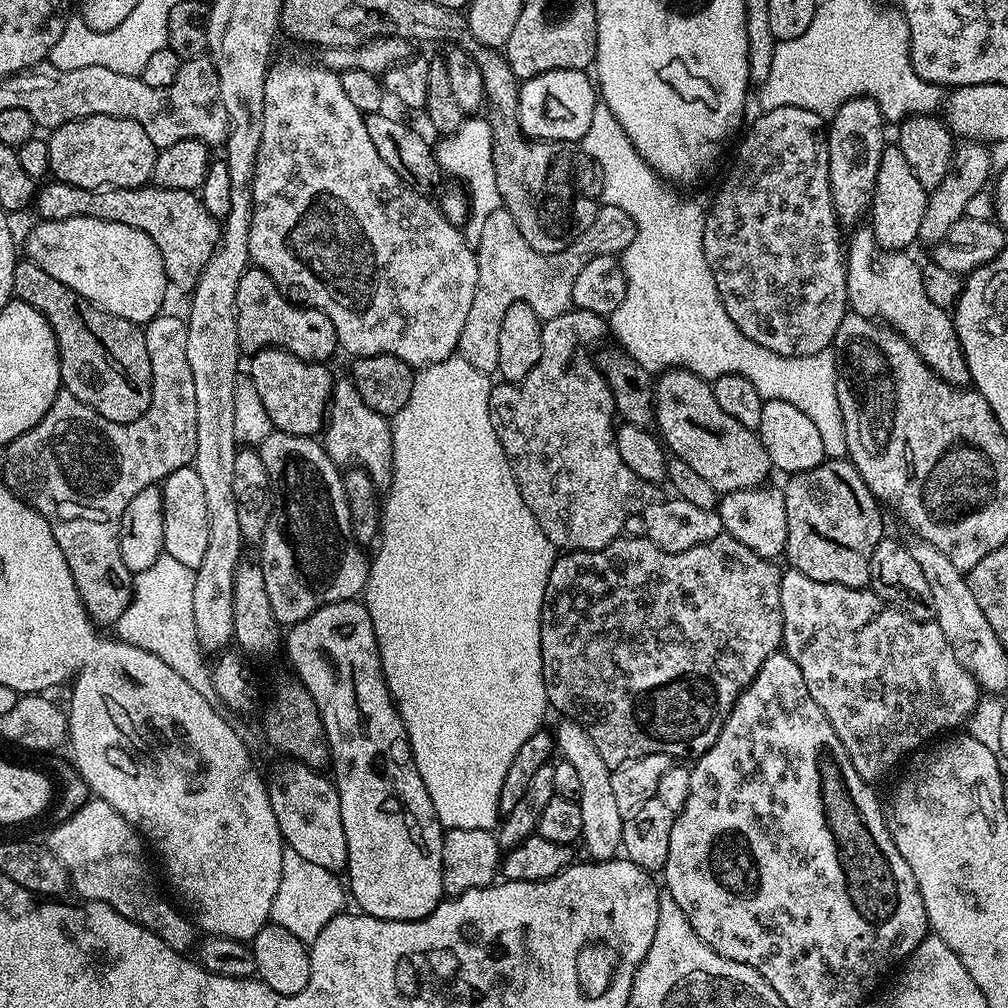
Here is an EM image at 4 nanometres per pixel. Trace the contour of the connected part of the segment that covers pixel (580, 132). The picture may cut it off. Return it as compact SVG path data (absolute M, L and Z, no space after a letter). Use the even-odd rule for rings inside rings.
M571 68L538 74L520 85L520 129L533 140L583 141L586 130L590 130L597 103L598 88L587 71Z

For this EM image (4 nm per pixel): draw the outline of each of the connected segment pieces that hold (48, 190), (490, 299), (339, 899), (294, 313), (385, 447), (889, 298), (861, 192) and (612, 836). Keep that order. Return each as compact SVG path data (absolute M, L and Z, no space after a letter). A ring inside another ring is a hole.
M53 179L36 193L34 209L40 220L66 218L98 218L102 222L118 222L142 230L158 246L166 270L166 278L173 289L191 293L198 278L220 245L221 221L206 210L196 192L145 186L142 188L83 188L70 186Z
M604 204L596 212L596 221L588 229L581 231L575 242L566 246L566 250L555 252L554 254L542 254L535 252L522 238L514 218L502 206L496 209L485 218L480 224L480 237L474 240L474 251L478 262L478 286L474 290L474 302L470 302L470 314L466 318L466 326L462 326L460 335L460 346L458 354L474 366L474 370L485 374L496 372L498 366L498 333L502 327L502 317L506 310L514 302L526 302L532 305L534 314L538 314L541 322L550 318L558 318L558 314L569 311L572 308L572 295L574 294L574 281L578 278L578 273L590 262L599 256L616 256L623 253L630 242L634 242L636 237L636 223L626 214L626 210L618 210L618 206Z
M285 847L282 854L282 878L278 882L278 894L274 894L271 923L290 930L294 938L313 942L312 940L321 939L324 936L324 927L326 922L330 922L330 918L345 911L344 896L346 900L346 888L337 873L326 870L322 866L314 866L314 862L306 862L306 858L302 858L295 850Z
M255 266L247 268L242 274L242 282L238 282L236 321L238 342L248 354L261 352L264 348L285 348L303 360L328 362L338 352L334 322L318 310L293 304L278 285Z
M337 379L332 385L332 398L328 401L328 415L322 429L322 443L337 466L359 465L380 490L387 489L391 484L394 445L389 417L370 410L370 406L362 402L362 394L358 394L351 379Z
M860 226L853 232L856 233L846 240L849 309L859 316L883 322L906 338L906 342L918 350L922 362L926 362L926 366L930 366L930 370L934 370L934 374L946 382L957 386L967 385L968 367L958 342L956 327L945 309L934 306L934 302L926 298L921 265L915 264L907 251L891 252L888 248L882 248L878 238L874 238L871 227Z
M855 96L837 112L831 113L830 123L826 128L830 154L830 190L836 218L841 225L859 225L863 221L860 219L863 216L865 219L869 211L874 182L878 178L878 165L882 163L882 154L886 147L883 128L885 124L880 107L868 96Z
M564 718L561 724L554 728L554 748L566 763L572 767L576 775L576 784L580 787L578 803L582 810L582 834L580 840L584 848L589 852L593 861L613 859L622 848L622 830L624 829L625 816L618 814L618 805L614 798L610 778L612 769L602 762L602 754L590 742L590 734L578 722Z

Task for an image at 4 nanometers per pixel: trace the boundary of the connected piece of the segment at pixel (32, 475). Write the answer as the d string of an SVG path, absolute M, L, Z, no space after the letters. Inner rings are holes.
M161 314L143 325L143 329L153 382L146 414L129 424L110 422L110 418L102 418L102 414L78 402L74 394L62 390L38 426L26 430L26 434L7 444L6 466L2 470L3 483L8 485L9 490L25 500L38 514L42 514L42 518L46 518L54 534L54 542L58 542L66 558L66 566L70 566L70 574L78 586L84 609L97 626L115 626L132 600L134 573L126 570L126 562L122 562L122 550L118 550L122 510L126 510L134 494L153 487L174 470L189 467L196 453L194 417L198 409L194 406L194 378L190 375L190 362L186 362L188 325L185 317Z

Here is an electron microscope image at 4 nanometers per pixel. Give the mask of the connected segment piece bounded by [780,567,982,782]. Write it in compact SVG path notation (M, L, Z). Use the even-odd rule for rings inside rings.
M789 567L780 573L780 597L784 627L782 651L794 658L798 670L802 670L810 698L822 706L822 714L834 726L834 734L846 746L846 754L850 754L850 762L854 762L854 770L858 770L863 780L877 782L908 755L919 753L941 734L959 729L956 727L975 710L982 697L980 685L958 654L954 654L939 624L910 618L887 604L877 592L814 582L814 578L806 578L806 574Z

